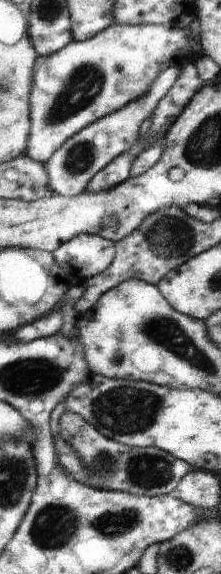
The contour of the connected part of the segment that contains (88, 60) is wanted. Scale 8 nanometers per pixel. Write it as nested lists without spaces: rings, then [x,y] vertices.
[[[113,23],[90,40],[72,40],[64,49],[50,56],[36,57],[34,78],[30,92],[30,130],[25,155],[36,162],[48,162],[53,154],[69,140],[73,134],[100,118],[116,113],[129,102],[148,94],[150,86],[162,70],[172,65],[187,63],[194,54],[202,54],[202,46],[193,37],[190,28],[182,28],[177,23],[123,25]]]

